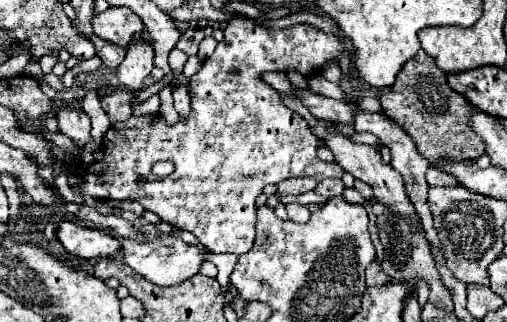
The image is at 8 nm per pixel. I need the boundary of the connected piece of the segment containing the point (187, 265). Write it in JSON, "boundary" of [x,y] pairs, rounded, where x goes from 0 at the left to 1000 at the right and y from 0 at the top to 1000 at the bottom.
{"boundary":[[[327,733],[308,739],[300,752],[264,752],[264,745],[241,745],[245,770],[245,814],[260,826],[260,839],[288,870],[304,876],[308,888],[343,888],[355,876],[375,870],[394,845],[394,826],[402,814],[402,789],[387,758],[367,758],[355,733]]]}

